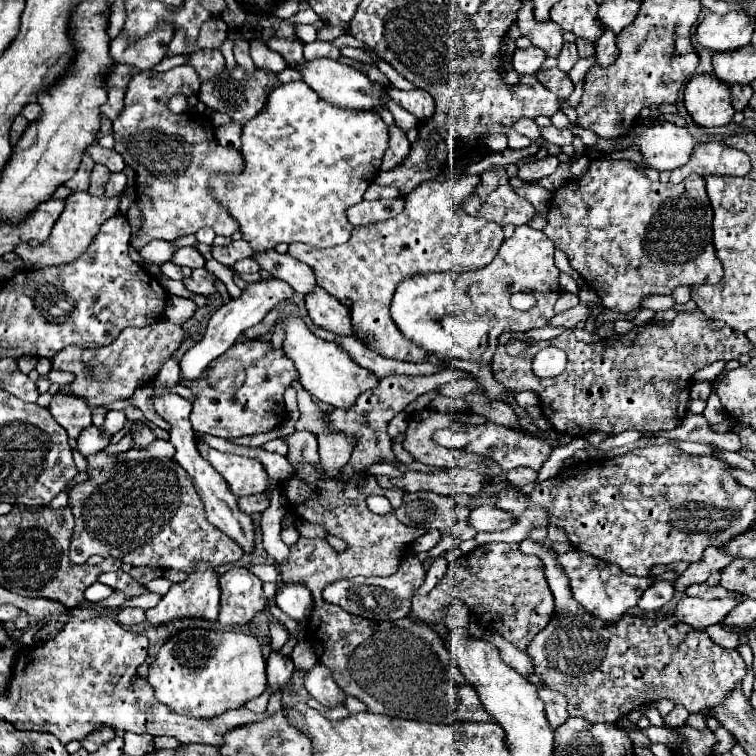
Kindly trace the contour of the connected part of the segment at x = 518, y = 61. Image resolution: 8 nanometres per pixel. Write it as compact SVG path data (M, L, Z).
M529 46L527 50L517 48L513 54L513 70L521 76L535 74L541 68L541 62L545 60L545 52L541 48Z

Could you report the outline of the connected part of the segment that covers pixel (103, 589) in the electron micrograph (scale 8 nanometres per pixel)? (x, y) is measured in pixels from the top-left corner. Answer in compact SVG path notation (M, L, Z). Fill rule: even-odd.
M95 582L95 584L91 584L91 586L85 590L85 598L87 598L89 602L99 602L99 600L109 598L113 592L115 592L115 590L113 590L111 586L105 586L105 584L101 584L101 582Z

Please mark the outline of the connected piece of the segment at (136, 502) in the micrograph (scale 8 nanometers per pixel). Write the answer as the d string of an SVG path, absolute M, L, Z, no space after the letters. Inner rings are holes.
M99 452L87 456L87 464L89 480L77 484L69 494L69 508L75 516L75 534L69 550L73 564L83 564L89 556L97 554L131 566L189 572L195 560L221 566L233 564L243 556L241 546L207 520L203 500L189 474L173 458L117 462ZM139 484L147 490L139 490Z

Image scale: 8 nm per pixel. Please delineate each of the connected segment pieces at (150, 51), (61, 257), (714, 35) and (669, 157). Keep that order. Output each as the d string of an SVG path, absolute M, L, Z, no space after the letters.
M157 30L149 34L149 38L141 38L141 42L133 42L133 46L125 46L125 42L121 42L121 36L117 36L111 42L109 54L113 64L127 64L131 66L131 72L151 70L155 64L163 60L171 38L173 34L169 34L169 30Z
M73 192L69 198L65 198L65 210L61 212L59 220L55 222L49 242L41 248L31 248L28 243L21 242L15 246L15 254L23 258L27 268L41 268L41 266L51 266L51 264L61 264L61 262L71 262L79 254L85 252L89 242L95 238L101 222L107 218L115 216L119 212L119 196L107 198L107 196L91 196L89 192Z
M707 14L695 30L697 42L713 52L727 52L747 46L751 42L753 24L747 14Z
M653 122L651 126L637 124L633 138L637 140L645 162L657 172L683 166L695 146L689 130L671 122Z

